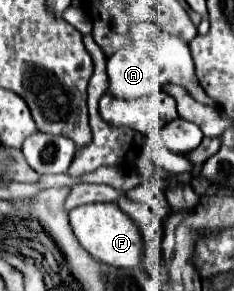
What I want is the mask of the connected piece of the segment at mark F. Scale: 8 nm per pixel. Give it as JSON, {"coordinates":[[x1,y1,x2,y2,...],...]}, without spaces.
{"coordinates":[[116,202,84,204,84,206,70,210,68,216,70,216,70,226,72,226,74,236,78,238,78,242,86,248,86,252,92,258,100,260,102,264,112,264,112,266,120,266,120,268,130,268,130,266,142,264,142,260,144,260,142,232,134,224,134,220,130,220,130,216,126,216,126,212,122,212,122,208,118,208]]}

